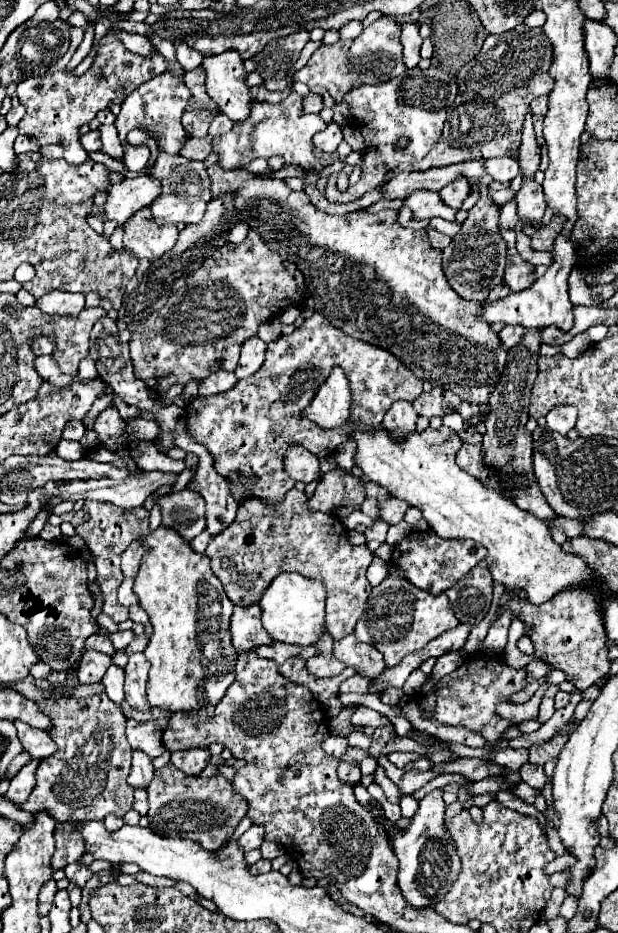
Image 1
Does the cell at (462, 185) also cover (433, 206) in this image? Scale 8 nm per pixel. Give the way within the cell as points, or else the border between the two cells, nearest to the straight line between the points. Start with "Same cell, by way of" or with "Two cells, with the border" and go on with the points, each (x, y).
Two cells, with the border (438, 192), (440, 198), (442, 199), (442, 202), (446, 204), (446, 206), (450, 206), (450, 208), (453, 208), (457, 211)

